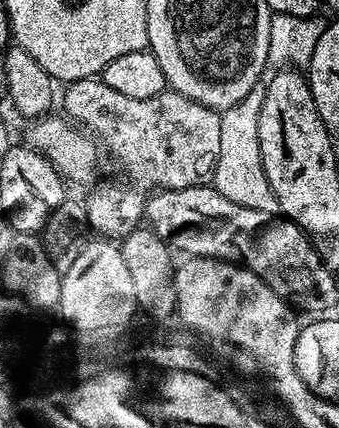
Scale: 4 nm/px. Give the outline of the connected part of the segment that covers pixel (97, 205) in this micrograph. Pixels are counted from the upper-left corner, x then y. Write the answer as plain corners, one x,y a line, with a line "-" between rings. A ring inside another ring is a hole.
95,76
92,78
85,78
84,80
76,80
75,82
69,83
65,87
66,95
61,95
60,106
64,109
65,117
69,118
71,122
85,128
95,139
100,140
101,145
108,153
114,157
114,162
118,165
118,170
122,175
119,176
115,182
110,182
107,186
95,185
87,198
84,198
84,205
86,208
86,220
89,229
93,231
95,235
101,236
107,240
121,240
128,237
133,230
139,229
143,225
146,216
146,200
151,194
159,190
179,190
180,188
192,188
193,186
204,186
207,185
214,177
214,169
216,168
216,160
220,156
220,120
222,119
221,113
212,108
208,108
204,104
200,104
196,100
192,100
188,96
178,94
172,89
165,89
161,94
152,96
148,100
132,100
132,96
123,96
121,92
116,92
116,88
110,88
108,84
102,82
101,77

